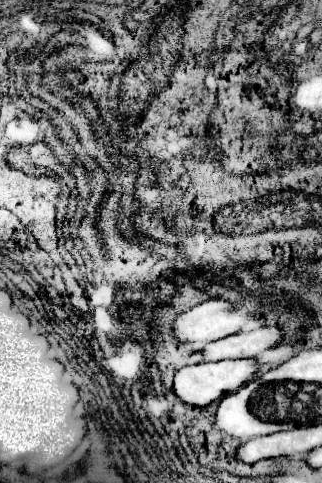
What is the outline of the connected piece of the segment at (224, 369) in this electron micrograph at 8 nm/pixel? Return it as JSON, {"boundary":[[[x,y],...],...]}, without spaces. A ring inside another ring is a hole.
{"boundary":[[[236,359],[236,361],[216,361],[216,363],[200,363],[200,365],[190,365],[190,367],[182,367],[180,371],[176,371],[174,375],[174,385],[172,391],[178,399],[182,399],[184,403],[190,405],[198,405],[204,407],[216,399],[220,399],[222,395],[236,391],[242,383],[248,383],[254,373],[258,371],[258,367],[248,361],[248,359]]]}

